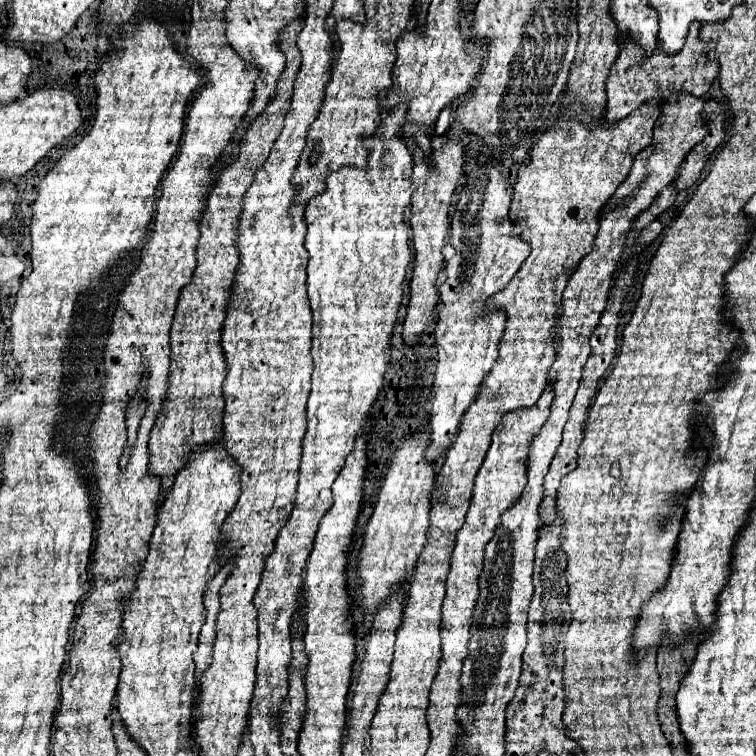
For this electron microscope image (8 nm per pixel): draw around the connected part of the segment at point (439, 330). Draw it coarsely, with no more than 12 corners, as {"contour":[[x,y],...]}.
{"contour":[[478,158],[452,218],[428,460],[498,358],[486,312],[530,254],[512,188]]}

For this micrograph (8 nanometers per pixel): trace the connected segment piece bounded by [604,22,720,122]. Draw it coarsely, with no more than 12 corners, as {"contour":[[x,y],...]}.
{"contour":[[690,26],[674,56],[624,42],[606,80],[604,118],[708,94],[720,66]]}

